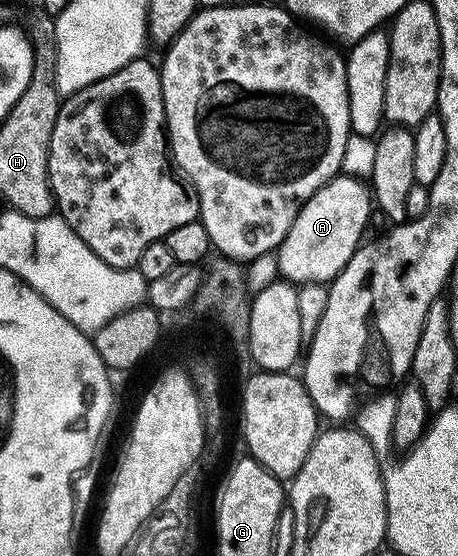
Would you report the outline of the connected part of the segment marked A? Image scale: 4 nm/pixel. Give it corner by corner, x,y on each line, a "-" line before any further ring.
338,176
332,182
315,192
311,200
299,212
291,232
285,237
285,242
278,253
280,277
286,283
298,282
298,287
309,285
332,284
347,268
347,264
355,256
355,252
360,250
363,239
366,237
365,229
369,226
369,217
375,214
374,195
370,187
362,179

